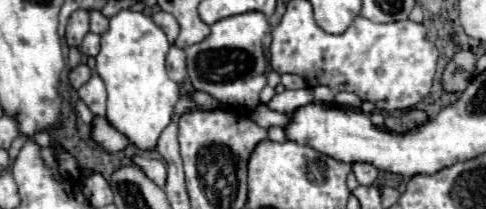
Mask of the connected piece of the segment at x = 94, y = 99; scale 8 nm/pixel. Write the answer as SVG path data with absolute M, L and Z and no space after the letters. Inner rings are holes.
M93 74L91 80L77 90L77 94L79 94L79 98L89 106L89 110L91 110L93 114L99 114L99 116L105 114L107 94L105 94L105 84L103 84L103 80L101 80L97 74Z

